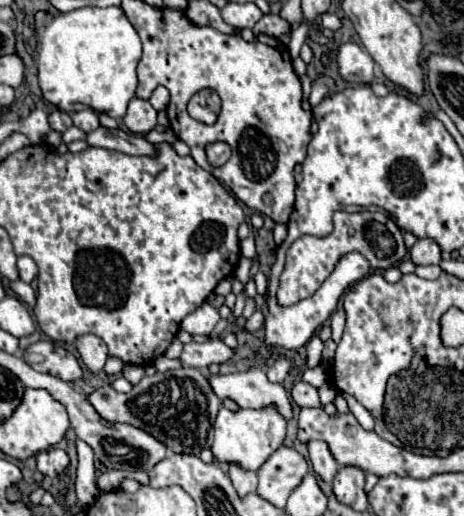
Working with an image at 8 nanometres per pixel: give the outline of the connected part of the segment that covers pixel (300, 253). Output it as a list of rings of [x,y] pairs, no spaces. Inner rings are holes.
[[[335,211],[333,223],[335,229],[331,235],[323,239],[303,235],[291,245],[285,261],[285,271],[281,275],[281,285],[277,291],[277,301],[281,305],[295,305],[297,301],[311,297],[327,279],[327,275],[331,275],[335,263],[343,253],[359,251],[371,263],[373,269],[397,267],[403,255],[407,253],[401,229],[395,227],[395,223],[389,221],[389,217],[383,211],[357,211],[357,213]],[[317,241],[321,241],[321,245],[317,245]]]

